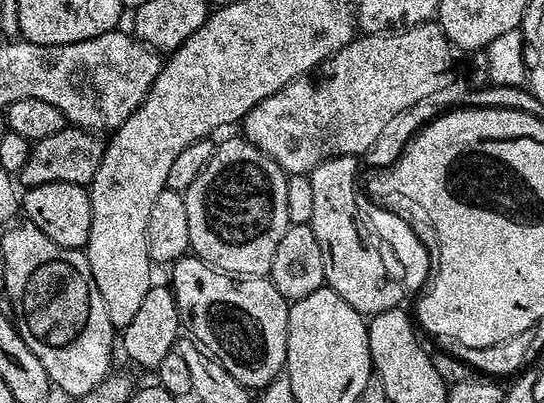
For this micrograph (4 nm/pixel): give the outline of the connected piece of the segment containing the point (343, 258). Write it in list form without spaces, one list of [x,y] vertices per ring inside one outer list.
[[[351,155],[328,157],[316,169],[311,170],[309,176],[313,183],[313,215],[310,226],[321,247],[326,288],[337,291],[337,295],[341,295],[341,299],[345,299],[353,311],[370,319],[379,313],[400,308],[404,304],[405,292],[386,274],[377,246],[363,242],[365,237],[361,232],[357,209],[359,193],[355,188],[359,165],[355,161],[358,160]]]

